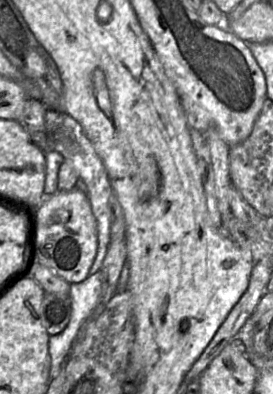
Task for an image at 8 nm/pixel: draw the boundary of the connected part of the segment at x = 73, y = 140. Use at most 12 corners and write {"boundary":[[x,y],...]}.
{"boundary":[[46,114],[50,146],[87,186],[98,249],[89,275],[100,271],[110,237],[114,193],[102,159],[71,115]]}

